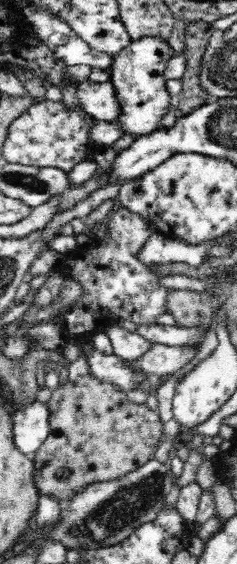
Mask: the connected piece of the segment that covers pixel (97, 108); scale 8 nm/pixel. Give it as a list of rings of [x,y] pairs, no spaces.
[[[110,81],[80,83],[78,85],[78,103],[88,115],[96,120],[112,123],[119,119],[119,102],[115,98],[115,88]]]

